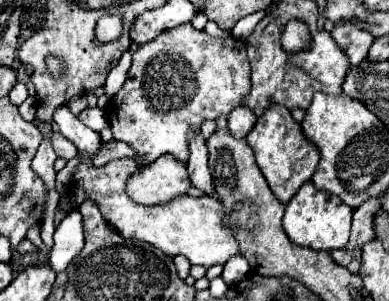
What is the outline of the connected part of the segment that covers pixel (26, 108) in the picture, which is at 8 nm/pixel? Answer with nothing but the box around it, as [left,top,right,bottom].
[20,97,36,121]

